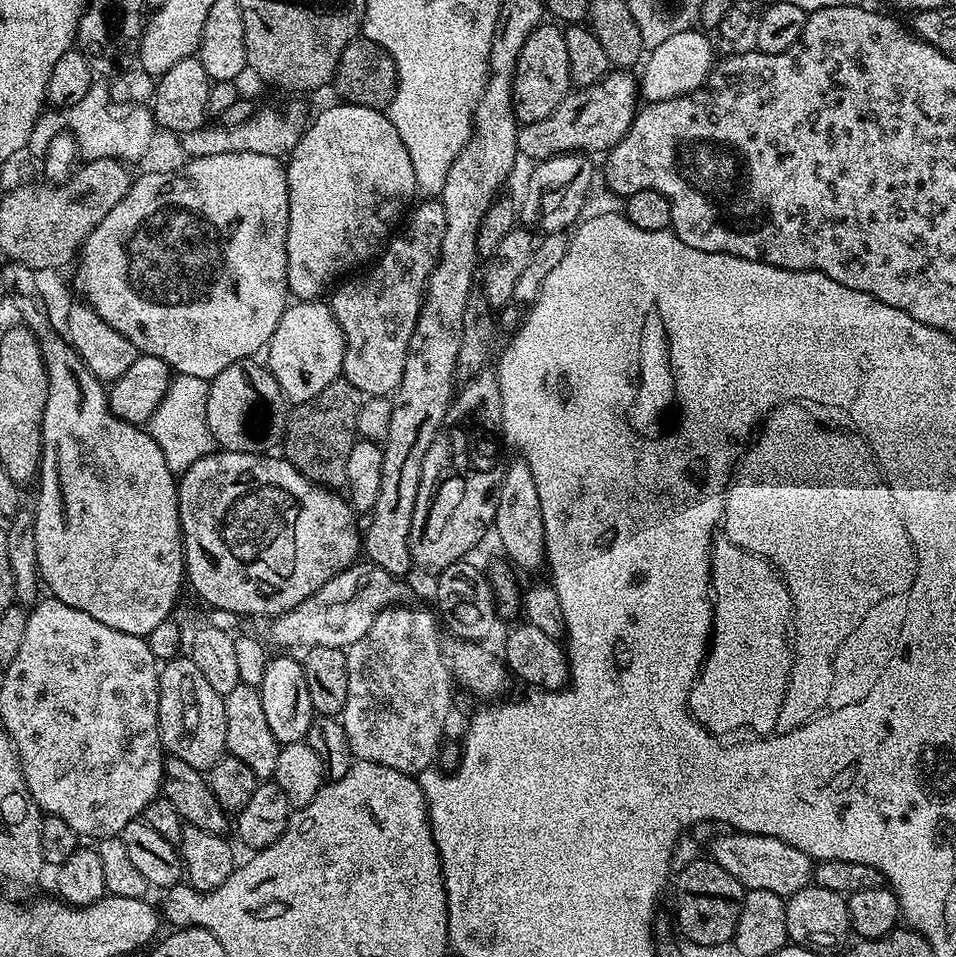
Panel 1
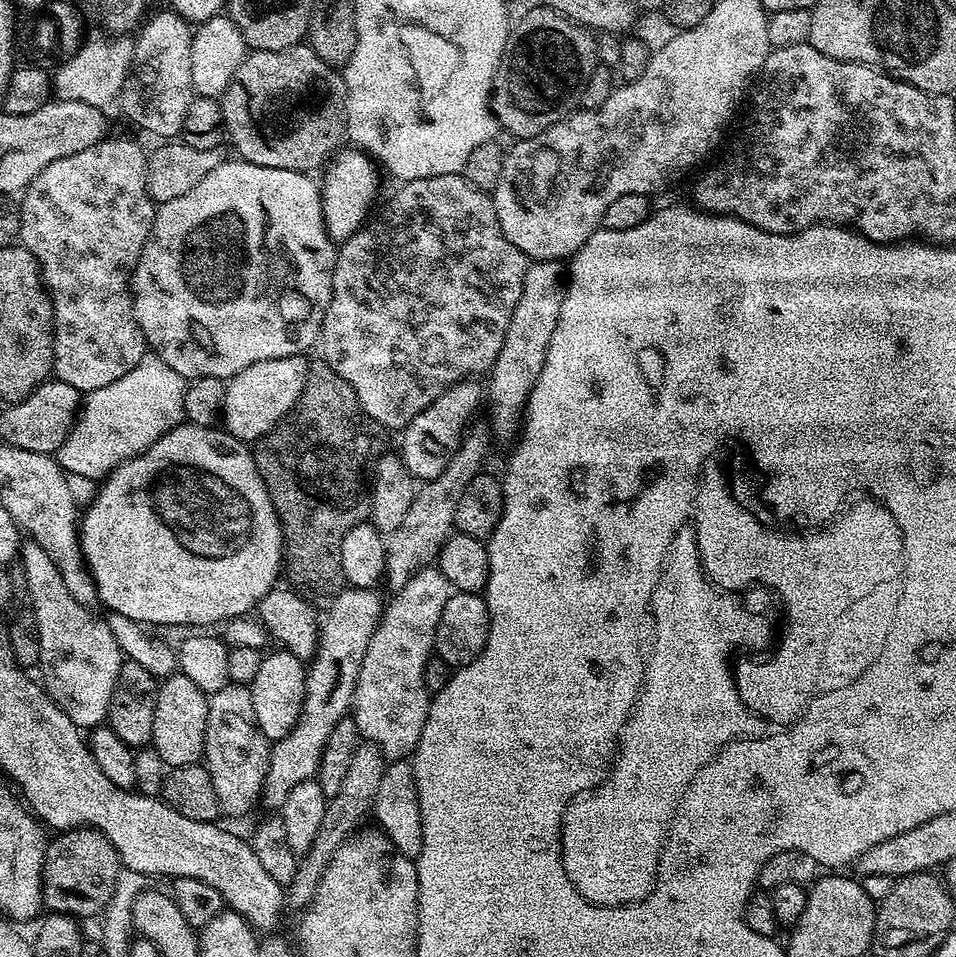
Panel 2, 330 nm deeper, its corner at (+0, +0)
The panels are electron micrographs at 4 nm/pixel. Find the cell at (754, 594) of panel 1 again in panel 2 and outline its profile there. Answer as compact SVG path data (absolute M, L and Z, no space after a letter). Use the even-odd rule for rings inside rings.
M691 523L683 524L674 534L674 538L670 538L659 568L660 574L656 578L655 587L652 588L650 605L650 614L656 618L656 638L652 644L652 654L649 653L644 666L644 681L640 684L640 694L636 698L636 705L632 707L632 715L624 723L620 740L612 743L612 752L608 752L606 766L600 767L600 776L596 776L592 784L584 784L584 788L576 788L576 792L572 792L568 800L564 800L564 808L560 808L560 820L556 820L556 856L564 855L560 860L560 872L564 872L564 880L568 880L568 888L572 888L572 900L584 899L584 904L588 904L588 908L596 908L596 912L628 912L636 906L648 904L648 899L656 896L660 868L664 868L664 852L668 848L668 840L672 840L672 827L676 824L676 816L680 816L681 809L686 806L688 793L694 790L696 783L702 782L705 769L712 768L712 763L720 760L724 752L728 752L728 742L757 740L769 735L770 732L769 722L757 716L740 701L734 668L730 661L745 644L764 644L764 640L768 640L768 618L772 616L773 593L768 590L748 590L743 594L737 594L717 588L704 573L696 541L696 529Z

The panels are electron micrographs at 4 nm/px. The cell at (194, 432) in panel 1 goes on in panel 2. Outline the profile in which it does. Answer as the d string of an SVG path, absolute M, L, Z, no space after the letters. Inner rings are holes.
M146 354L130 374L122 374L118 382L110 382L110 386L102 386L83 397L72 431L54 454L60 467L66 473L103 481L119 464L140 456L158 438L185 423L188 385L185 376L170 370L162 358Z

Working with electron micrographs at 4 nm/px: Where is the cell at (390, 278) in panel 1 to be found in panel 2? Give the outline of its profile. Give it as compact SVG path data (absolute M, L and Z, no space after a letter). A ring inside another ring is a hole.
M460 172L405 180L397 188L400 189L389 198L388 205L380 213L377 211L364 227L359 228L350 239L339 245L336 269L332 275L330 302L326 306L326 314L320 327L318 352L332 367L334 374L339 374L340 377L346 378L346 382L350 382L354 394L358 394L362 410L376 425L381 429L403 430L415 416L426 410L426 406L430 406L430 402L434 402L434 398L438 398L438 394L442 394L460 380L479 377L479 372L487 373L496 365L500 359L502 342L508 340L510 318L518 306L518 298L524 292L524 279L530 261L526 253L515 248L510 238L502 234L502 226L498 222L491 195L476 189Z

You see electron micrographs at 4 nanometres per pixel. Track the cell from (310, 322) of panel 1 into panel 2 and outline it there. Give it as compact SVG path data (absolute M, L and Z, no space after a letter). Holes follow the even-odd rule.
M304 356L254 362L227 381L224 389L223 427L235 440L255 442L288 415L304 389L309 361Z

